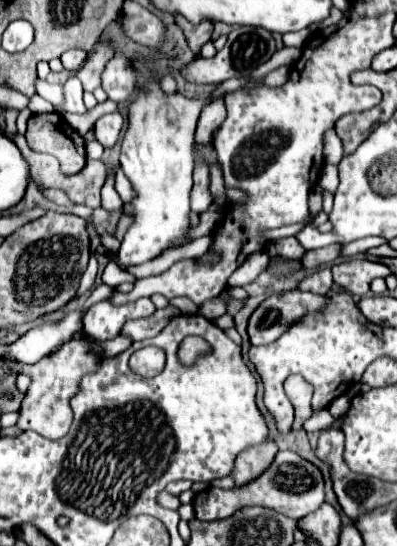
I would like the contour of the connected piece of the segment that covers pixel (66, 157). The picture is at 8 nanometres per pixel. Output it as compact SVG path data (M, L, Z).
M58 113L30 115L26 141L32 151L58 157L66 175L74 175L86 165L82 135L78 135Z

